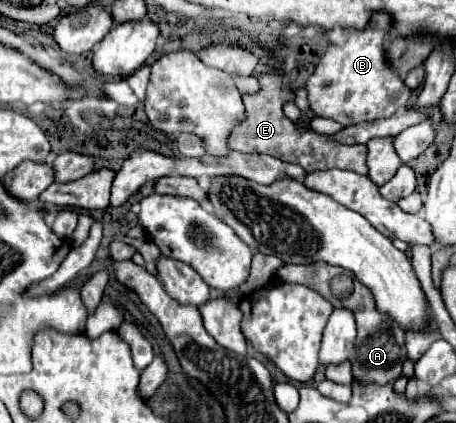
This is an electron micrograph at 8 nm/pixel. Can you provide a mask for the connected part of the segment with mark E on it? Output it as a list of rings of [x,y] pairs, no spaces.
[[[261,76],[259,78],[261,92],[253,96],[243,96],[245,102],[245,124],[237,128],[237,136],[229,140],[229,146],[239,152],[247,154],[269,154],[277,156],[279,160],[289,160],[293,164],[301,164],[305,172],[315,172],[315,170],[331,170],[331,168],[343,168],[343,170],[353,170],[357,174],[367,174],[367,146],[365,144],[353,144],[353,146],[343,146],[343,144],[333,144],[323,134],[317,134],[315,130],[309,128],[309,132],[297,132],[297,126],[285,118],[281,106],[285,100],[291,100],[291,92],[285,90],[285,82],[273,76]]]

